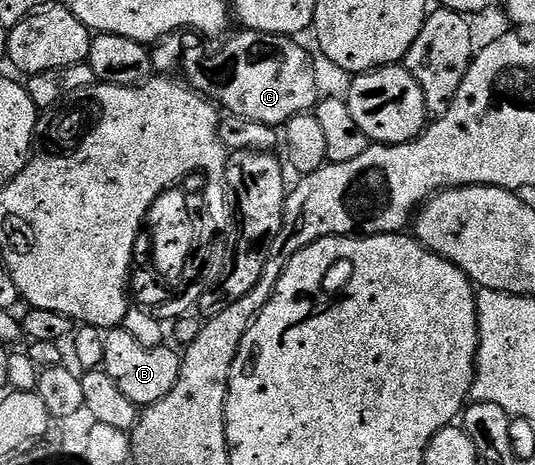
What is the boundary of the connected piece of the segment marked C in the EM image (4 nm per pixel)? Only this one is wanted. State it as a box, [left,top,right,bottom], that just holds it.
[184,32,318,126]

